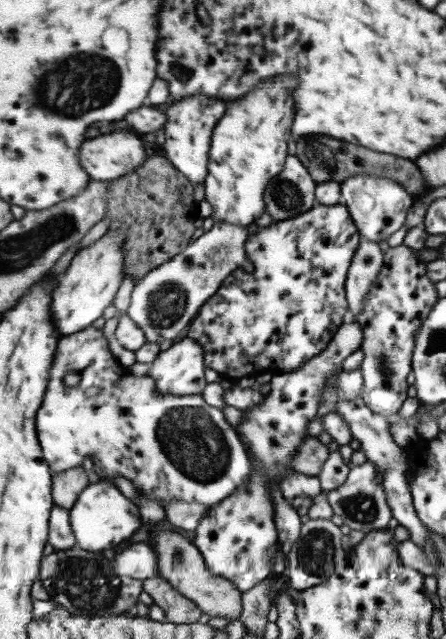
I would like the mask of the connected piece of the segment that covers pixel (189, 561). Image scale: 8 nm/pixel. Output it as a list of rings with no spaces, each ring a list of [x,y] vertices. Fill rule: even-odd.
[[[163,530],[153,538],[153,546],[159,557],[160,575],[166,578],[183,596],[190,598],[210,618],[224,616],[232,620],[242,617],[244,592],[228,578],[216,575],[209,570],[208,563],[200,547],[193,540],[184,538],[180,533]]]

